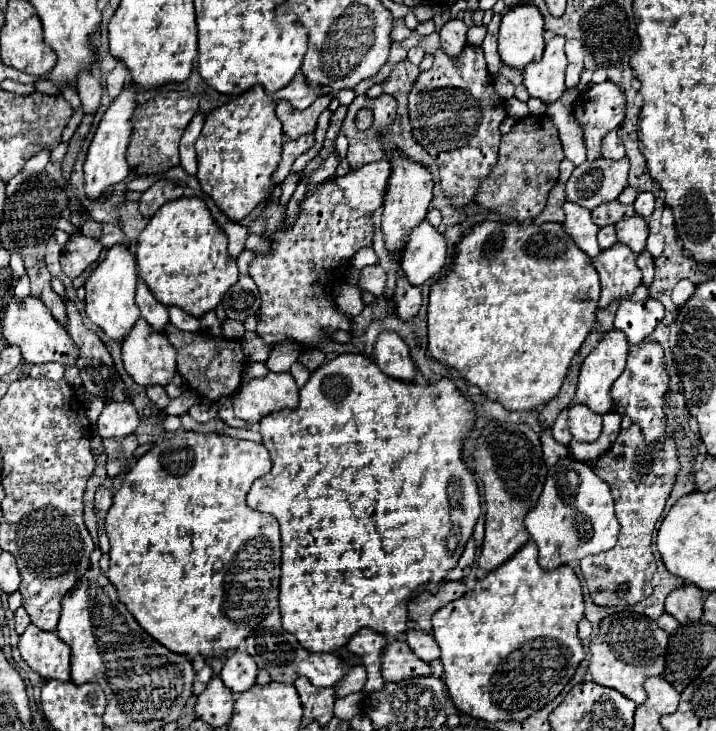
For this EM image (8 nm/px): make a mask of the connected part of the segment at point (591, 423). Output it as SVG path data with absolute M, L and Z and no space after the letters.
M572 404L568 408L568 428L574 440L594 442L602 432L602 418L584 404Z

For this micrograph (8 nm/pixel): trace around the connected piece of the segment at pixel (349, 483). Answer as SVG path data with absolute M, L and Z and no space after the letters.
M340 354L340 356L336 356L332 362L320 366L316 372L312 372L312 376L310 376L310 380L306 382L306 386L300 388L300 406L298 406L296 410L282 410L282 412L274 412L274 414L262 418L262 422L260 422L260 434L262 434L262 440L264 440L266 450L268 450L270 456L272 456L272 464L274 464L274 466L272 466L272 472L270 472L268 476L258 478L258 480L252 484L246 502L248 502L248 506L250 506L252 510L272 514L272 516L278 520L278 524L280 524L280 532L282 532L282 578L280 578L280 614L282 614L282 628L284 628L286 632L294 634L296 640L298 640L308 652L334 652L334 650L346 646L348 640L350 640L360 628L370 628L370 630L374 630L374 632L378 632L378 634L384 634L384 636L398 636L398 634L406 632L408 602L418 594L418 590L420 590L420 592L438 592L440 584L442 584L444 578L446 578L446 572L450 572L450 570L458 564L458 560L460 560L460 556L462 556L462 552L464 552L464 548L466 548L466 542L470 540L470 536L472 536L472 532L474 532L474 524L476 524L476 520L478 520L478 516L480 516L480 494L478 494L478 486L476 486L476 480L474 480L472 472L468 470L468 466L466 466L464 460L462 460L464 440L468 438L470 430L474 428L474 422L476 422L474 404L472 404L470 400L466 400L466 398L460 394L460 390L454 386L454 382L452 382L450 378L442 378L442 380L438 380L438 382L434 382L434 384L426 384L426 386L416 384L416 382L394 380L394 378L386 376L384 372L380 372L380 368L376 366L376 362L372 362L370 358L366 358L366 356L362 356L362 354Z

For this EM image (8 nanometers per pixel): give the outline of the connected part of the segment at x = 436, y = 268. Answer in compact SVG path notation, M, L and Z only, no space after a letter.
M422 220L418 228L414 228L414 232L410 234L410 240L406 242L406 248L402 252L400 270L404 278L410 284L420 286L430 276L438 274L444 262L446 262L444 236L436 228L432 228L428 220Z

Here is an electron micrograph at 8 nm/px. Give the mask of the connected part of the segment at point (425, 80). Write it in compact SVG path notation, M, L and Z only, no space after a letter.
M468 46L458 62L438 50L434 54L434 66L420 72L416 78L408 102L414 138L440 166L440 184L444 194L454 206L466 206L472 202L478 184L492 172L498 160L498 126L506 118L504 98L500 98L492 86L482 48Z

